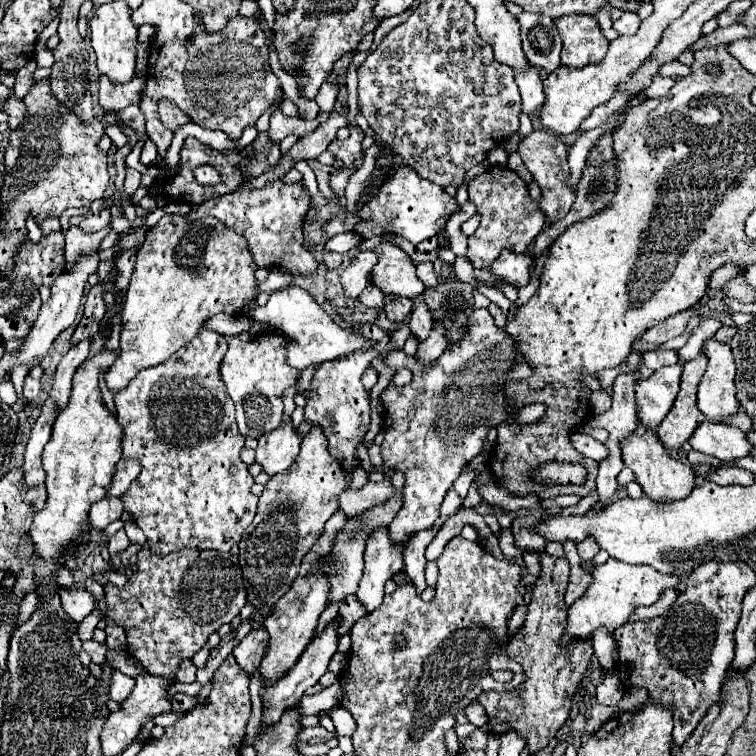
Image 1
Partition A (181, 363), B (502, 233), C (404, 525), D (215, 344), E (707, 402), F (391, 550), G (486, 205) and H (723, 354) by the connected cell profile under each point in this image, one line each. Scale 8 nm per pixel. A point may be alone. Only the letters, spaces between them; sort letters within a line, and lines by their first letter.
A D
B G
C
E H
F

